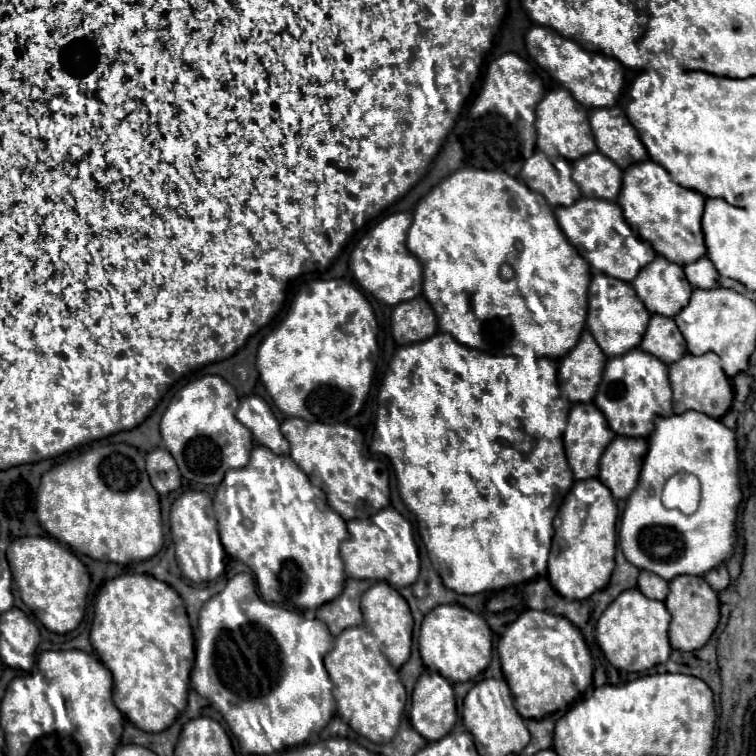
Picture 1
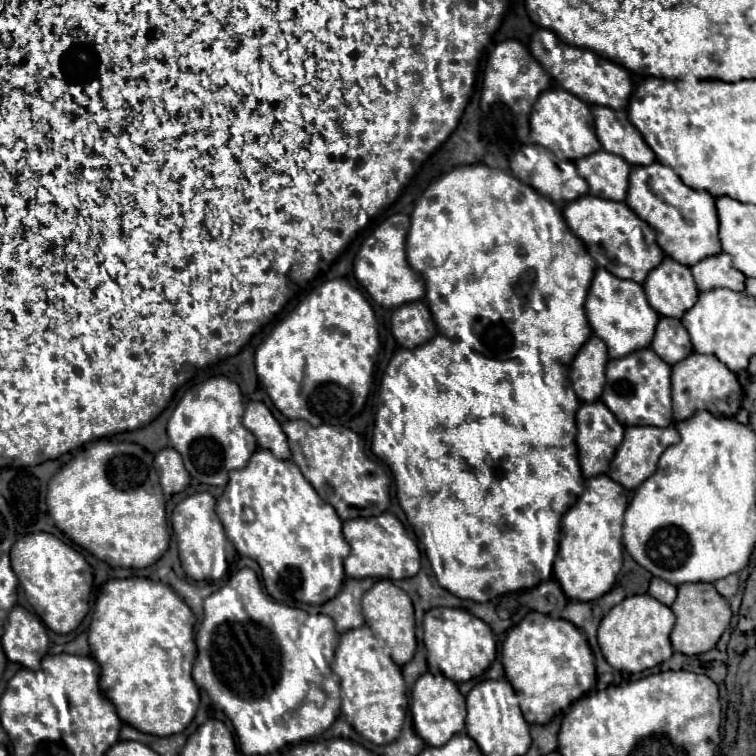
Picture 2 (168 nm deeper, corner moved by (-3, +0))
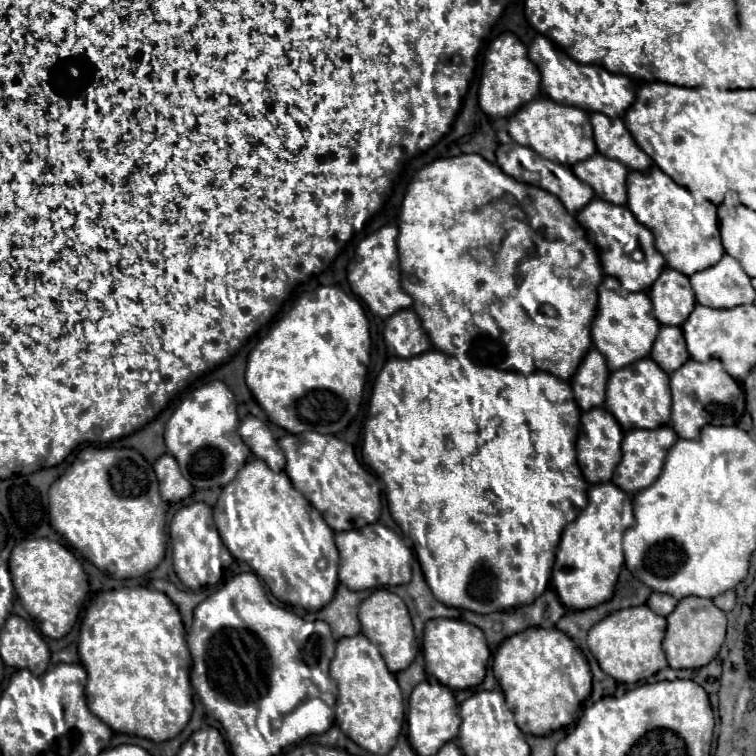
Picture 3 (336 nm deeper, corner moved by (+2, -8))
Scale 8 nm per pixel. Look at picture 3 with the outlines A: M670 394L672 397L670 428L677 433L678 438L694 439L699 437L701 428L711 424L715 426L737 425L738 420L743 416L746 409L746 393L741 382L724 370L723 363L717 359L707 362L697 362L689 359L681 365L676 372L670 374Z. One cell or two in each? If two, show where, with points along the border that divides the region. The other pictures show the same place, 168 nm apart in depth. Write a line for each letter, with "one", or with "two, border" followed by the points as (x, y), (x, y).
A: one

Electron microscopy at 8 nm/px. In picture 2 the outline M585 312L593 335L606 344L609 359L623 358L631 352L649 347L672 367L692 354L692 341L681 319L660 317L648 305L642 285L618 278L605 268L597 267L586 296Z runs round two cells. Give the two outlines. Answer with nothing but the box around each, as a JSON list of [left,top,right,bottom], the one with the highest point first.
[[585,266,661,359],[649,317,693,367]]

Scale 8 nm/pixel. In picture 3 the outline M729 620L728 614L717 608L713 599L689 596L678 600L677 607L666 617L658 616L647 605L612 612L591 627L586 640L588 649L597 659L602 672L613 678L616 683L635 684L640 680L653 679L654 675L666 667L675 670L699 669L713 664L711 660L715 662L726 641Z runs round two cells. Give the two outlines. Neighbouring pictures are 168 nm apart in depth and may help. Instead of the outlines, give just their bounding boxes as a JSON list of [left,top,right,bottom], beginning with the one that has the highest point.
[[662,596,729,670],[586,605,668,684]]

